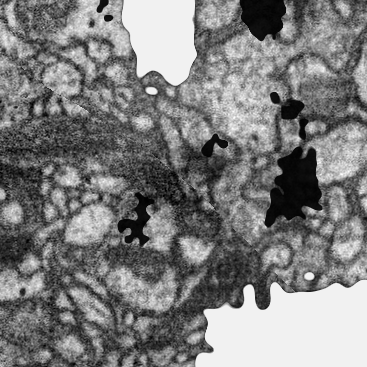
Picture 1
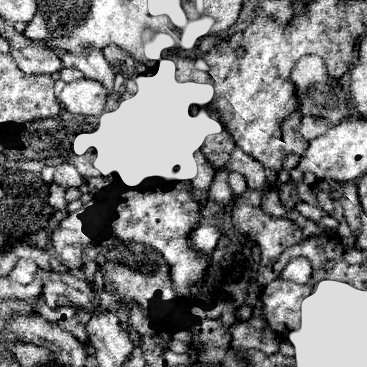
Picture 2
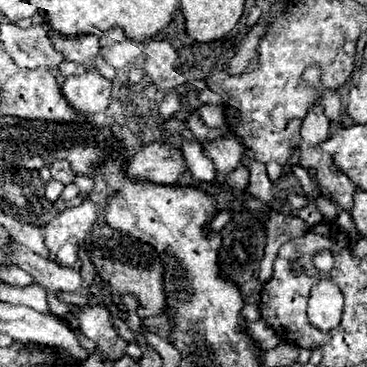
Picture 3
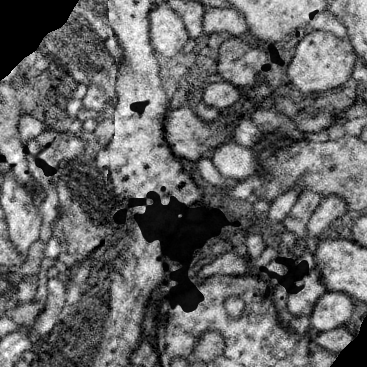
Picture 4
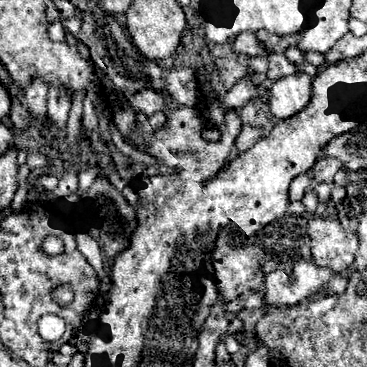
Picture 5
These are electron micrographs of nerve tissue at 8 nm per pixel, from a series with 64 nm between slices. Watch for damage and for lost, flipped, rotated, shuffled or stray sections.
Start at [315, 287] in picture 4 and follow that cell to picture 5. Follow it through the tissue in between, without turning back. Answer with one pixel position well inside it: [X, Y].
[2, 172]

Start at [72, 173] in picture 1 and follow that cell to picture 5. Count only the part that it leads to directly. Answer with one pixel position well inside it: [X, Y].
[324, 168]

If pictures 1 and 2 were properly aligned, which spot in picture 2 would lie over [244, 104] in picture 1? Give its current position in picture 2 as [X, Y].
[244, 105]

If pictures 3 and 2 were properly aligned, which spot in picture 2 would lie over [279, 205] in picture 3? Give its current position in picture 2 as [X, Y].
[280, 209]

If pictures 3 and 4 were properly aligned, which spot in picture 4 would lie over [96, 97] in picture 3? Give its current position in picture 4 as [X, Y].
[168, 38]

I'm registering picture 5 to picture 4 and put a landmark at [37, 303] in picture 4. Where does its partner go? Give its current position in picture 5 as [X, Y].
[219, 350]

